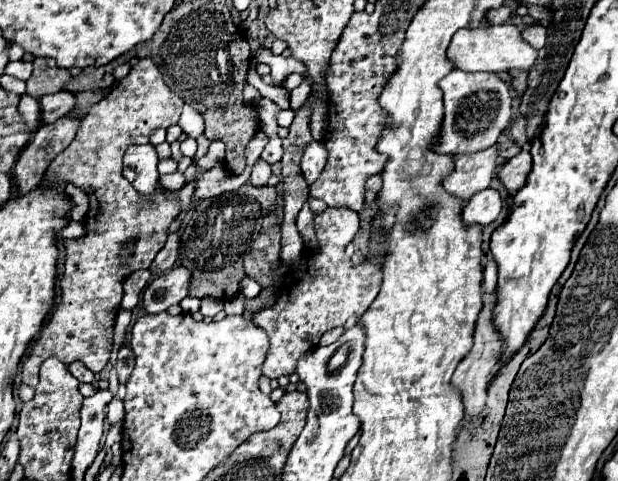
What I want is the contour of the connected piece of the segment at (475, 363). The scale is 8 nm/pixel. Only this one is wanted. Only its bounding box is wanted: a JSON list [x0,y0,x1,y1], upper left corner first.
[451,291,503,417]

